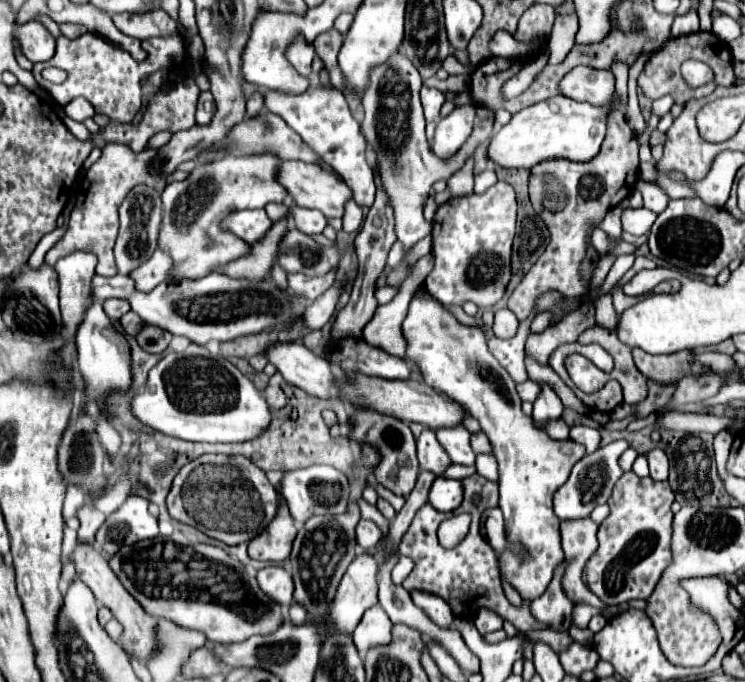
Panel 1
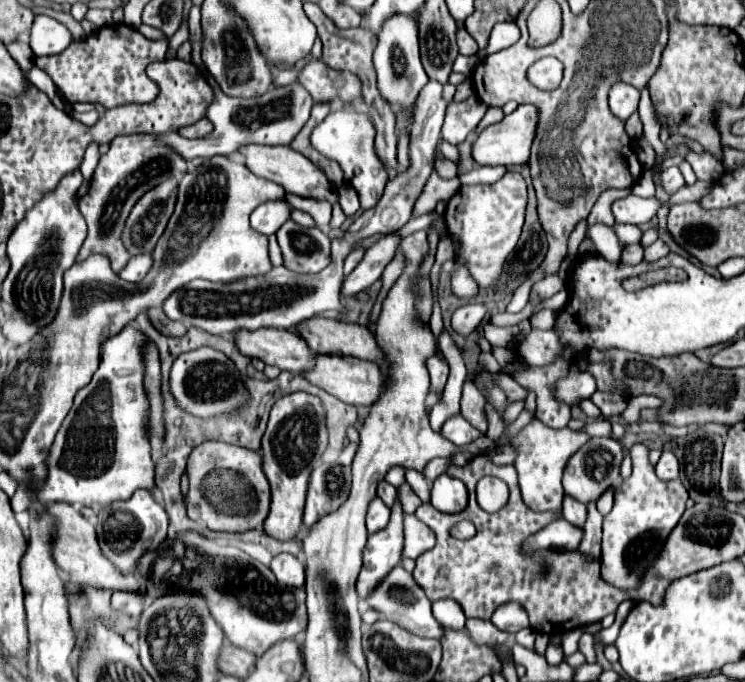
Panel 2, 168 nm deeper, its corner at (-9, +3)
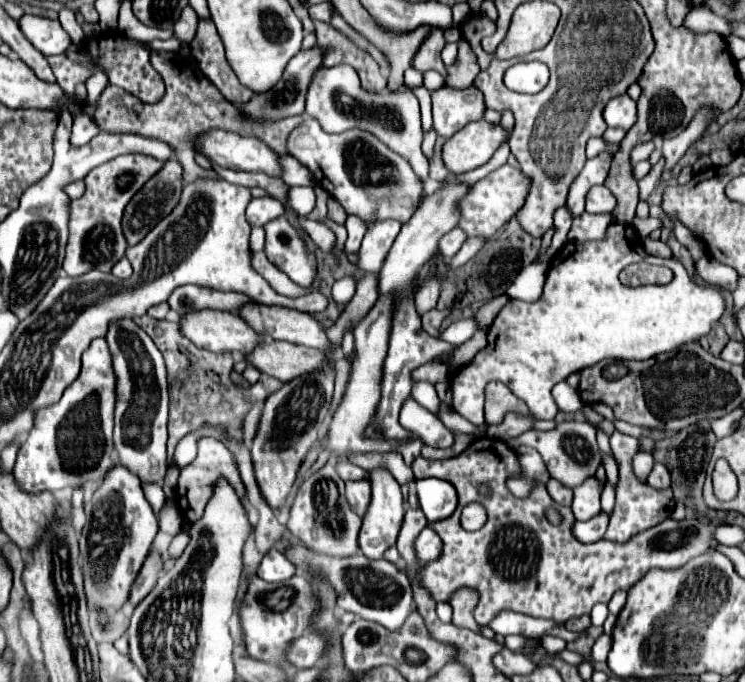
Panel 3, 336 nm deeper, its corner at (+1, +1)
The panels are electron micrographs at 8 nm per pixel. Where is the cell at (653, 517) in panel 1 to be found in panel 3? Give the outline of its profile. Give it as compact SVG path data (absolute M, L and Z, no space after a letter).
M615 431L611 435L611 451L613 451L615 461L619 465L619 483L617 483L615 509L609 515L609 527L607 527L607 533L603 535L603 539L611 541L611 543L627 543L637 533L647 531L647 529L659 525L661 521L665 521L675 509L675 497L673 497L671 489L653 489L635 477L633 457L635 457L635 453L641 451L641 443L635 437Z

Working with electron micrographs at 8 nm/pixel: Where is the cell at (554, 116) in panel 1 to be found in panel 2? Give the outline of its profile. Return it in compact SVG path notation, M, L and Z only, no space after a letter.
M519 105L511 115L505 115L499 123L485 127L473 141L471 155L477 165L521 165L529 161L529 149L535 137L537 109L533 105Z

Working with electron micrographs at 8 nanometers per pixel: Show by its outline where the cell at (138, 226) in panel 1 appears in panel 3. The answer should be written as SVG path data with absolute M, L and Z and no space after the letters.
M167 161L163 165L163 169L159 173L155 173L143 185L143 189L137 191L135 197L127 203L125 213L123 213L123 235L125 235L125 241L127 241L129 247L137 245L157 225L157 221L161 221L163 217L167 217L171 213L173 205L177 205L179 195L181 195L181 187L183 187L181 173L183 173L183 169L181 169L179 161Z

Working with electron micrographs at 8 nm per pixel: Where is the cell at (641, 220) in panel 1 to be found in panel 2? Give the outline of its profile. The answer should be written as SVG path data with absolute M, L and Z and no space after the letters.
M629 195L625 199L617 199L611 205L615 223L631 223L631 225L645 225L651 221L651 217L657 213L657 209L661 207L661 203L651 197L637 197L637 195Z

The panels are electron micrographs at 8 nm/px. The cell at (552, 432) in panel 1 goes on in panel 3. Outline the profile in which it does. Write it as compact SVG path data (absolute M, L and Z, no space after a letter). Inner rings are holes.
M611 223L611 227L607 229L607 237L603 241L587 241L581 245L569 245L567 241L551 259L541 299L537 303L509 299L509 303L501 309L501 313L495 317L493 325L487 331L489 345L483 351L479 351L469 365L457 371L457 377L453 377L451 381L453 409L473 425L483 425L483 389L489 381L501 381L514 395L525 401L535 419L555 419L559 409L551 395L551 389L559 381L567 379L571 373L581 371L609 357L643 361L709 335L711 327L723 317L727 307L721 289L713 285L697 285L677 259L647 255L641 239L635 237L635 234L637 232L630 224ZM635 261L665 265L673 271L675 279L669 285L625 287L619 283L619 273Z

